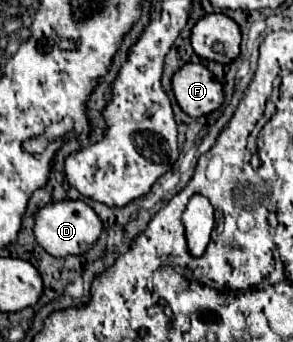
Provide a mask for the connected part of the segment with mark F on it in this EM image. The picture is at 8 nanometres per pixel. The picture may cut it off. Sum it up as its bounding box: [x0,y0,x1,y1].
[172,62,224,118]

